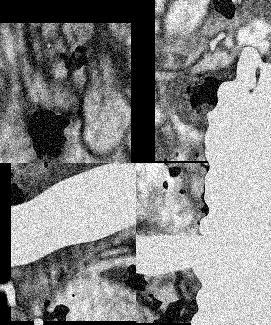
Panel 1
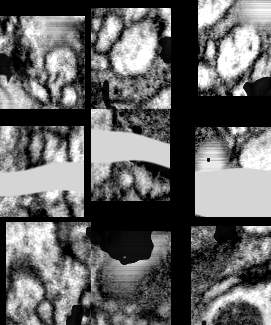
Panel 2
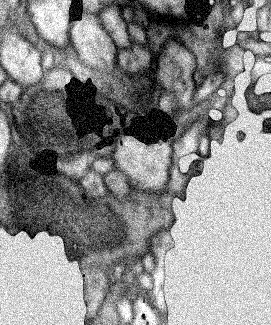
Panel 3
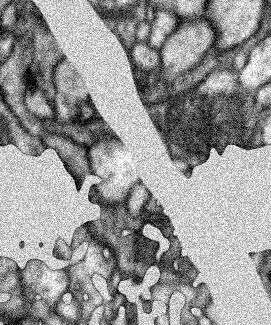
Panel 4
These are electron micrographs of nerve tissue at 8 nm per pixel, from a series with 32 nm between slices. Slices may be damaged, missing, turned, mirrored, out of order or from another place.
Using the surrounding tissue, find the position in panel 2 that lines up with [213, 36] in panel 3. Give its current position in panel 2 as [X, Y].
[28, 35]

